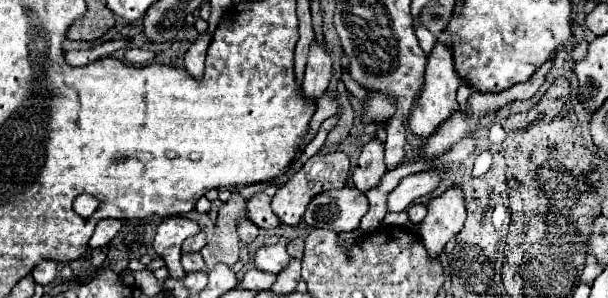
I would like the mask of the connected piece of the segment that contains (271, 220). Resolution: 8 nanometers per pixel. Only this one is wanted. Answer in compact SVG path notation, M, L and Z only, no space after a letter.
M268 187L266 191L256 193L256 195L248 201L246 213L248 213L248 219L252 219L254 225L264 227L264 229L270 229L270 227L280 225L280 219L278 219L276 213L270 209L270 199L272 199L274 193L276 193L276 187Z

